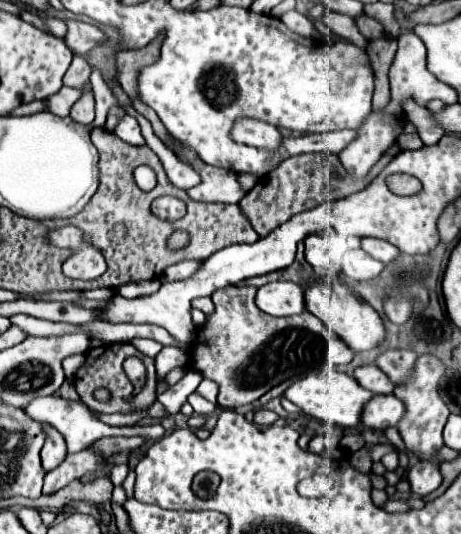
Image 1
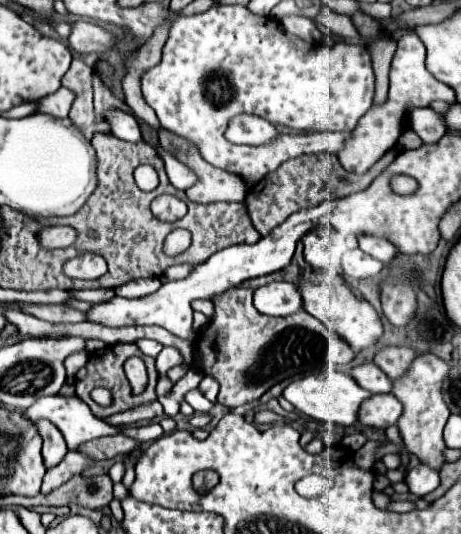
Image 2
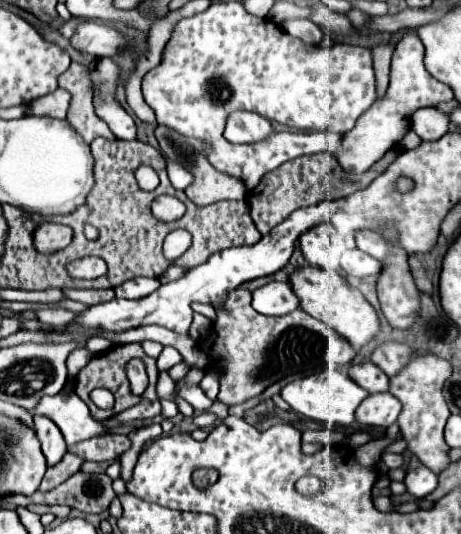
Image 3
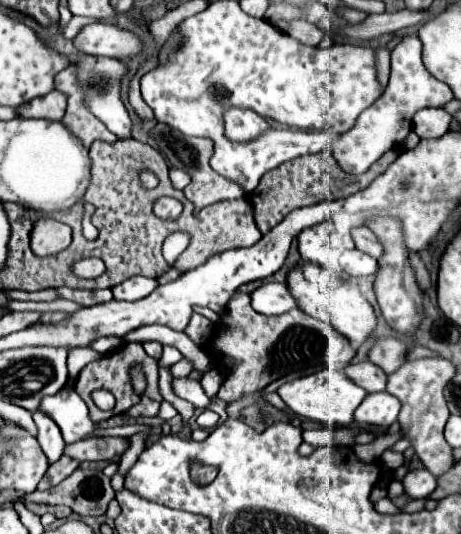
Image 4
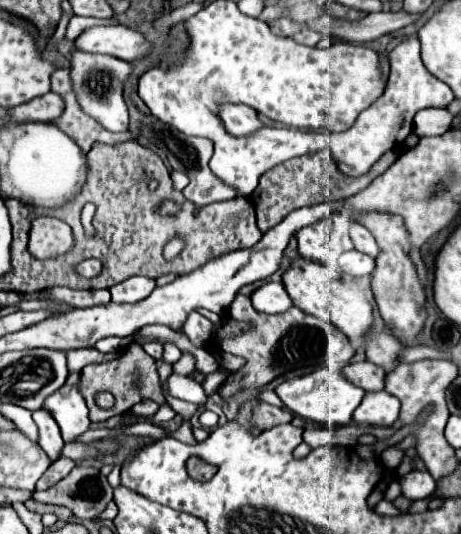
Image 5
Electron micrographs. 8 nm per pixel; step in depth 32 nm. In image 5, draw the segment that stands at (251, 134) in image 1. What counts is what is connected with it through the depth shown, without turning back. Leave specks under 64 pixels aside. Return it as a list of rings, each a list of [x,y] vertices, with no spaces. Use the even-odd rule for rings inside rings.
[[[220,104],[220,118],[232,136],[248,136],[264,126],[256,110],[246,104]]]

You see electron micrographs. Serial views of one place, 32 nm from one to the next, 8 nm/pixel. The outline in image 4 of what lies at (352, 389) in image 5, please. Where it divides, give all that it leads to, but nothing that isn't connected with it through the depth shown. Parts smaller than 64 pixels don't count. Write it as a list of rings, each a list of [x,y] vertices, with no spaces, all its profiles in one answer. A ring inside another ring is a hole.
[[[322,368],[320,372],[314,372],[314,374],[282,384],[278,388],[278,394],[292,412],[334,428],[334,426],[350,426],[354,422],[352,414],[358,408],[358,404],[364,400],[366,390],[356,386],[344,372]]]

